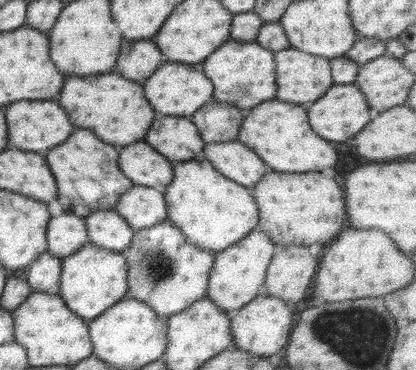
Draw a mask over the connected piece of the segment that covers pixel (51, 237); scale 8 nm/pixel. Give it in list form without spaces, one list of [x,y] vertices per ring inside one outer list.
[[[65,212],[50,218],[47,229],[47,252],[53,256],[67,258],[89,242],[84,218]]]

